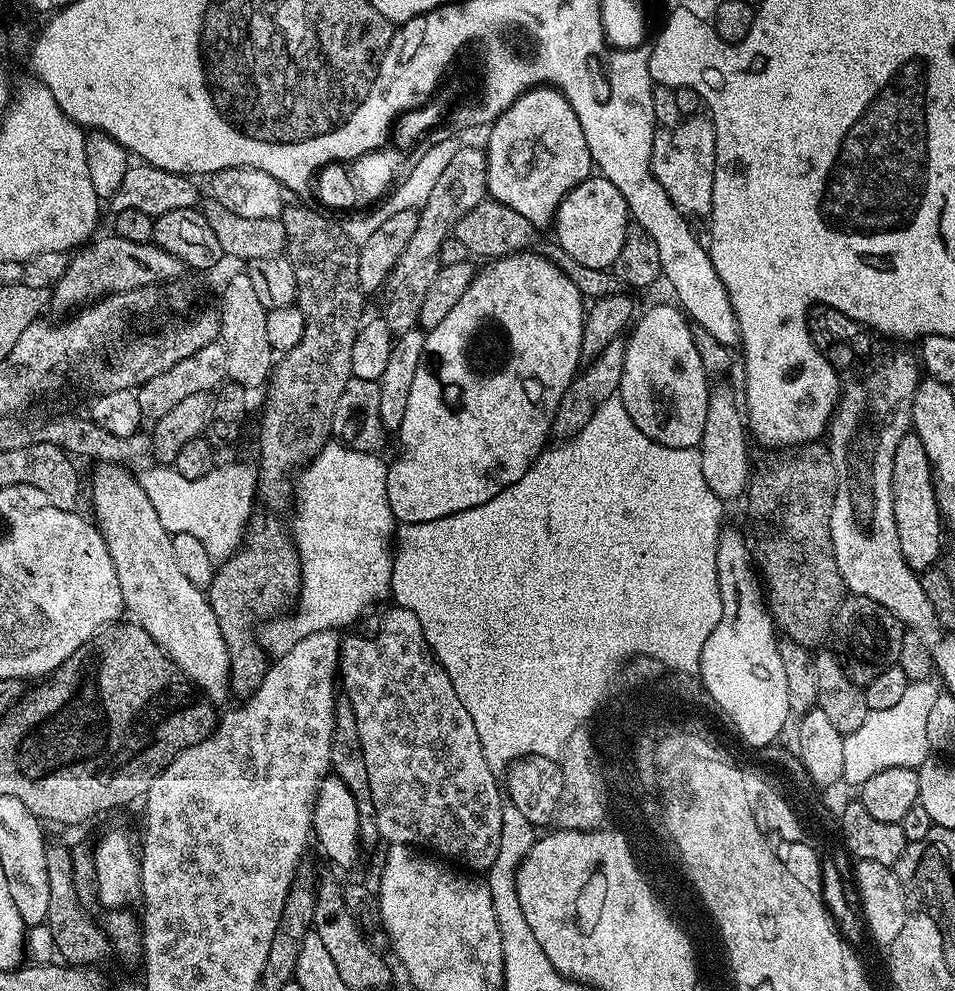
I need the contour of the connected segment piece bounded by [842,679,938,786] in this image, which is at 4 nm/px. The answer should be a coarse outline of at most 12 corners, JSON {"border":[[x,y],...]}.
{"border":[[914,680],[887,710],[844,736],[842,780],[929,759],[938,688]]}

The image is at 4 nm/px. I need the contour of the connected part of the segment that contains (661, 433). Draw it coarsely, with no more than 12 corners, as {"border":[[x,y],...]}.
{"border":[[656,304],[631,329],[619,398],[654,442],[696,448],[710,375],[691,323]]}

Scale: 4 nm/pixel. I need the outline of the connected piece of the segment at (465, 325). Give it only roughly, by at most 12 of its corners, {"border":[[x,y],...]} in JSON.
{"border":[[532,250],[425,335],[386,498],[412,464],[510,486],[581,367],[586,300]]}

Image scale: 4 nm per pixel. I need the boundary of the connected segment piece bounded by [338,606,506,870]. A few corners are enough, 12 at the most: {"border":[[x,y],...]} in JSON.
{"border":[[422,622],[343,641],[380,840],[491,869],[506,804]]}

